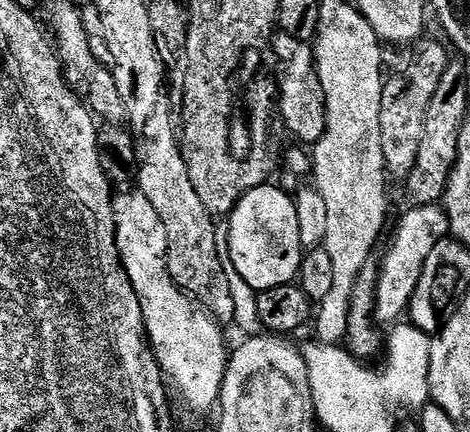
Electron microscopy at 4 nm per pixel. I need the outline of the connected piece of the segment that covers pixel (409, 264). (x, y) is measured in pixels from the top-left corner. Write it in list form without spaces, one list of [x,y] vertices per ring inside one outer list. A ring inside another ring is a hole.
[[[432,203],[422,207],[413,205],[408,209],[410,211],[402,217],[401,224],[393,231],[393,240],[390,241],[385,256],[379,259],[377,296],[373,310],[373,318],[378,324],[396,324],[408,312],[415,285],[419,285],[419,277],[431,249],[435,249],[435,245],[439,245],[439,241],[449,235],[449,218],[444,206]]]

